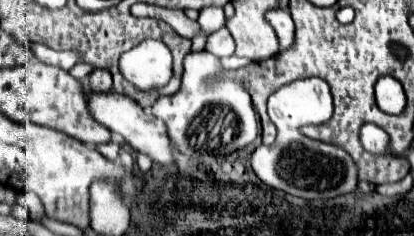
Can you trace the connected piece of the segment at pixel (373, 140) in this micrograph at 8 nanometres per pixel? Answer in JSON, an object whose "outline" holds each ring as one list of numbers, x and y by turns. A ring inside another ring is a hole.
{"outline":[[367,123,361,127,361,143,371,153,387,153,389,149,387,133,373,123]]}

